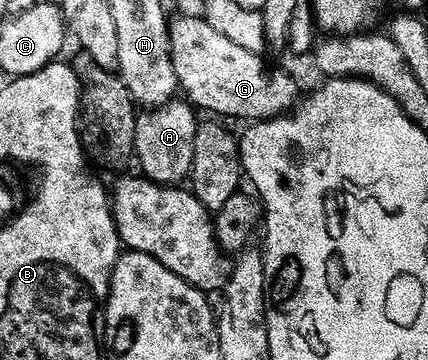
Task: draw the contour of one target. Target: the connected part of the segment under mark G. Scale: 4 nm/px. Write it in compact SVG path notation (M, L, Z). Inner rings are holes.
M176 16L170 22L171 26L171 54L173 55L173 71L177 71L179 88L182 96L196 110L204 109L207 115L214 115L219 119L232 117L242 123L258 123L260 121L273 121L277 117L290 114L301 97L299 85L282 71L270 73L262 56L257 53L245 51L215 31L203 17Z

